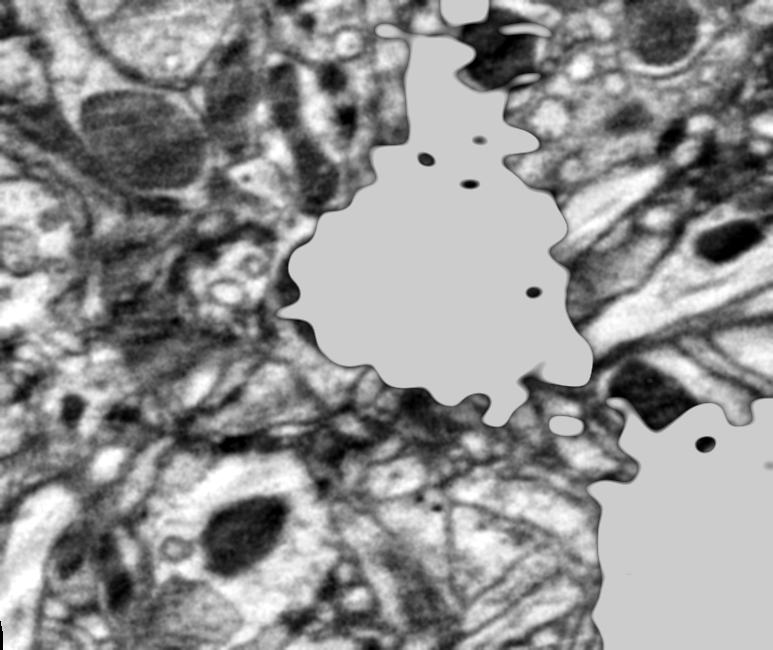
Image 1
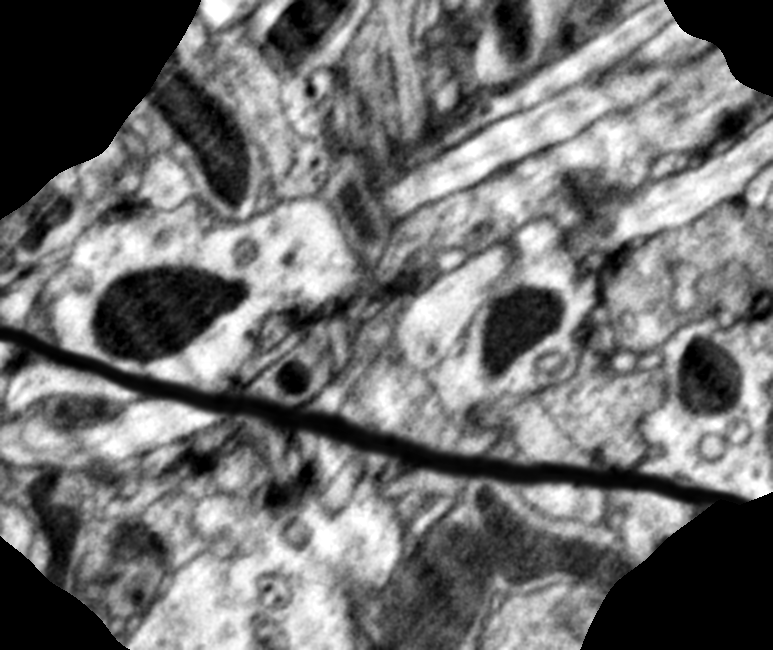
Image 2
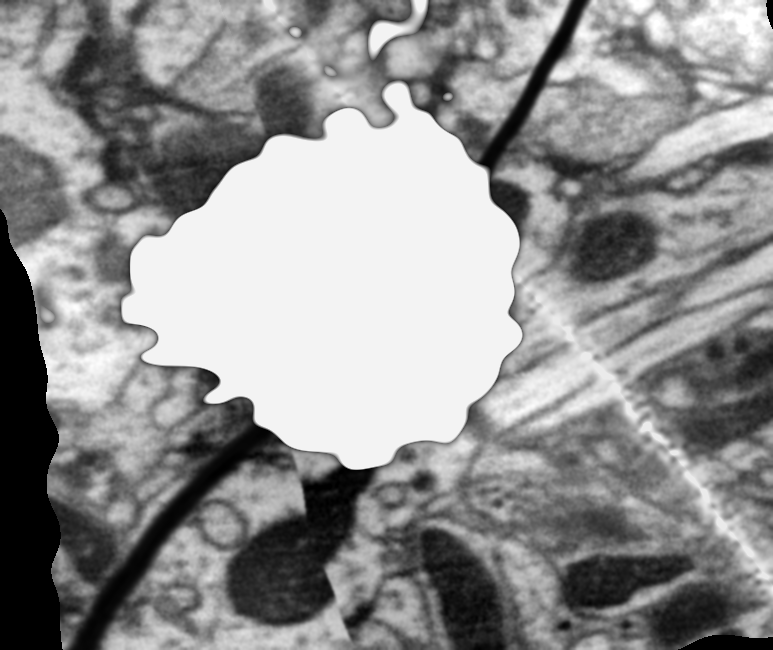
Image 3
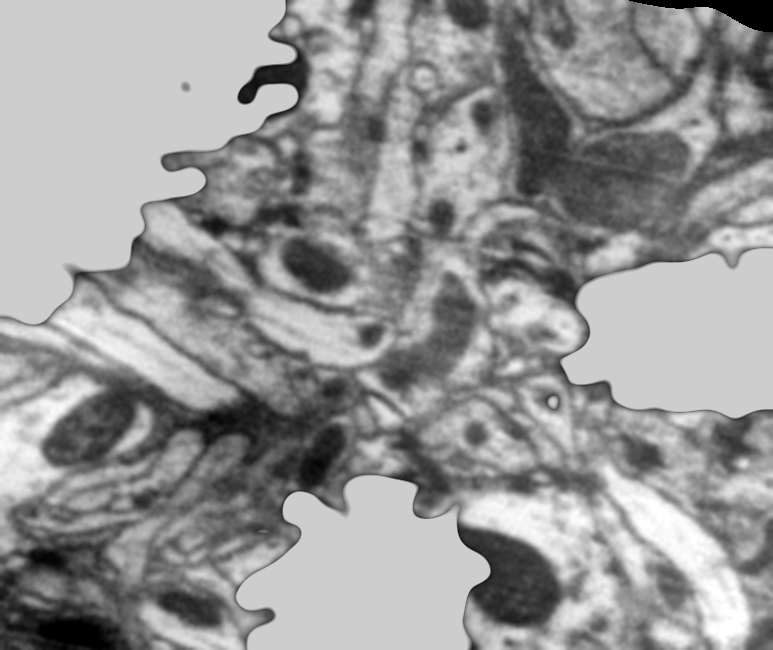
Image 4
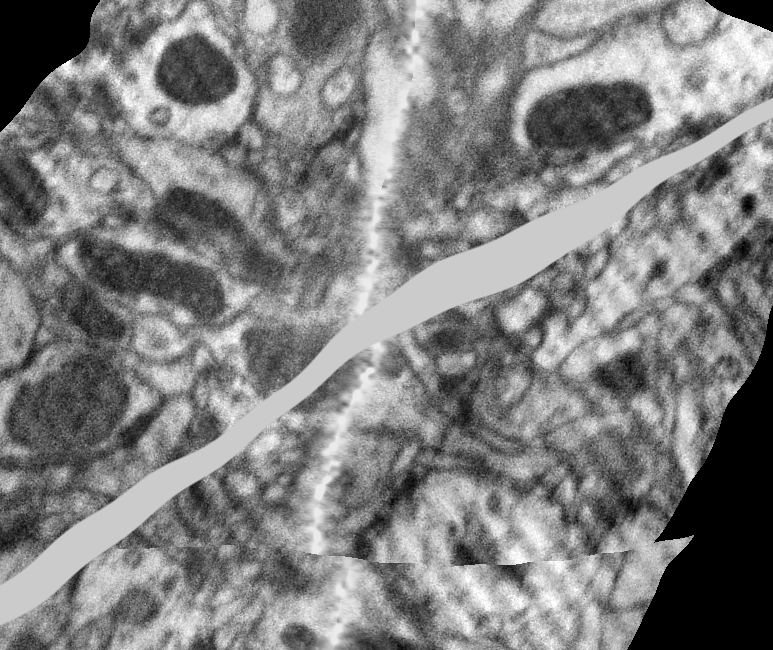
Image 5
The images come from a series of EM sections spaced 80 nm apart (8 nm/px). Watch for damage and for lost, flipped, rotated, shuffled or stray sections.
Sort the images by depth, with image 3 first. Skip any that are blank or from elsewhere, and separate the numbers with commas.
3, 2, 4, 1, 5

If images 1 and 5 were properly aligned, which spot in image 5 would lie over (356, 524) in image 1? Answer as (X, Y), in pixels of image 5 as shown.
(527, 452)

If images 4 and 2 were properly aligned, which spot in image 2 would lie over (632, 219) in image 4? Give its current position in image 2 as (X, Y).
(397, 581)

